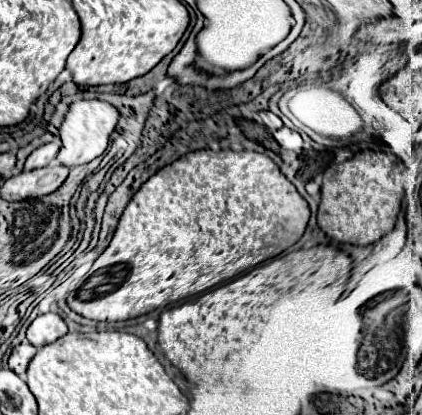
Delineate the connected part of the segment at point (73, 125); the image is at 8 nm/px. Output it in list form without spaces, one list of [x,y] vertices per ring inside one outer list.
[[[81,99],[81,101],[71,103],[71,107],[69,107],[69,111],[65,115],[65,121],[61,125],[61,141],[63,141],[63,145],[61,145],[61,151],[57,155],[57,161],[61,165],[75,167],[75,165],[89,163],[95,157],[103,155],[103,151],[109,145],[109,137],[115,131],[117,123],[119,123],[119,109],[113,107],[107,101]]]

